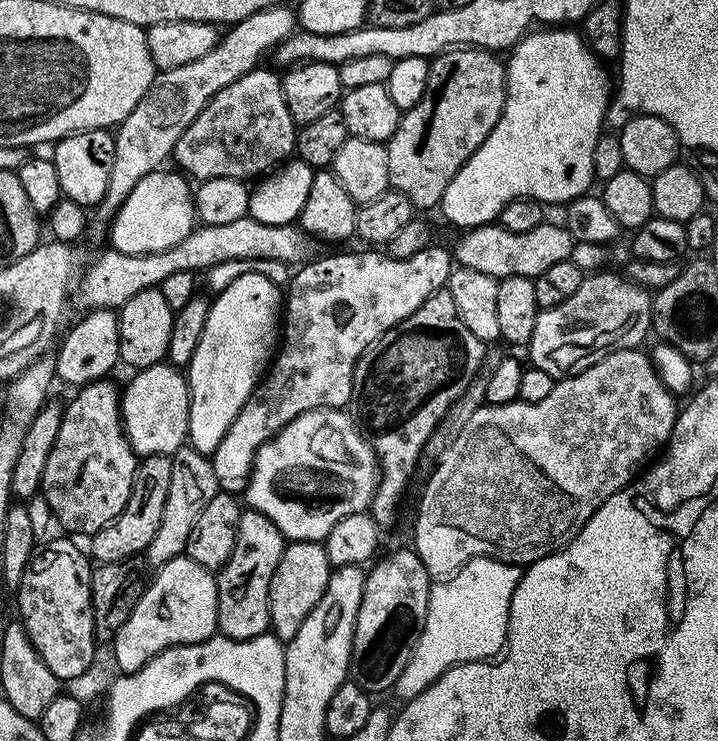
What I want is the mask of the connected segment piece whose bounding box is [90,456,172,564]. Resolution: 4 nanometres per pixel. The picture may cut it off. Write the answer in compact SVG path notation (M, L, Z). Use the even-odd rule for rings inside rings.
M145 456L137 463L136 481L132 487L130 502L122 510L122 514L118 514L118 518L114 518L114 522L110 522L106 527L102 530L98 530L90 537L90 544L92 544L90 556L93 561L101 564L117 563L119 560L128 560L132 557L139 557L141 553L147 549L148 543L154 538L154 534L158 531L158 526L162 522L162 510L166 506L166 494L170 490L171 469L171 456Z

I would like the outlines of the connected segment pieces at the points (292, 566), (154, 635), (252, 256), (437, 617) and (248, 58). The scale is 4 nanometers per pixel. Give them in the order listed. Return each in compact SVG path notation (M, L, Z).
M294 540L285 543L282 558L278 558L278 570L270 578L270 632L277 640L287 642L302 630L302 622L318 606L326 586L330 582L332 563L323 543L315 540Z
M177 558L163 564L155 575L110 643L112 656L124 674L142 670L148 660L167 648L200 644L218 632L218 590L214 573L206 570L206 566L198 566L198 562Z
M252 216L234 218L234 222L221 224L201 223L193 227L192 233L182 242L170 246L170 250L151 252L150 254L126 254L115 250L107 250L92 264L92 288L100 292L96 296L96 304L109 310L119 310L134 294L147 288L159 288L170 274L179 272L197 273L198 268L207 270L216 263L231 260L254 260L257 262L275 262L277 265L295 265L304 252L306 236L296 224L279 224L270 226L266 222L258 222Z
M476 556L466 561L451 576L433 583L424 628L406 662L406 670L398 674L394 695L404 700L403 702L411 702L418 694L425 692L446 670L475 660L492 660L499 657L506 647L510 602L521 575L522 568L519 563L507 564L504 560L493 560L491 556Z
M291 7L258 10L258 14L250 14L250 18L242 18L242 22L231 25L216 43L214 50L202 54L202 58L186 62L186 66L174 66L174 70L157 71L152 89L115 129L114 166L110 166L110 186L104 195L102 208L108 214L116 213L122 202L126 202L130 190L134 190L134 186L138 186L146 174L157 171L167 156L169 159L175 153L178 138L186 134L190 122L198 118L214 94L230 86L230 82L242 78L242 74L254 71L263 61L260 59L292 35L296 27L296 14Z

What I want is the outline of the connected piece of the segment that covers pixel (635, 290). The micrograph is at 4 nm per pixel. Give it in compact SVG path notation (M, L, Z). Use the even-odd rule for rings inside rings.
M600 270L595 274L585 275L582 286L570 294L558 306L546 308L536 313L536 325L532 331L530 348L536 351L535 367L541 368L553 378L563 378L573 372L586 370L594 362L598 362L609 352L617 352L623 348L641 347L647 336L652 332L652 297L647 288L629 280L619 271Z

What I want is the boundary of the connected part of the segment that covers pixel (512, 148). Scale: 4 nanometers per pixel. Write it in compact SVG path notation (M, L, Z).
M564 26L529 32L516 43L509 56L512 57L506 60L508 85L502 114L482 146L453 174L438 198L441 214L460 230L493 223L512 201L567 205L569 200L585 195L594 184L594 146L605 127L610 103L605 65L586 47L579 31Z

